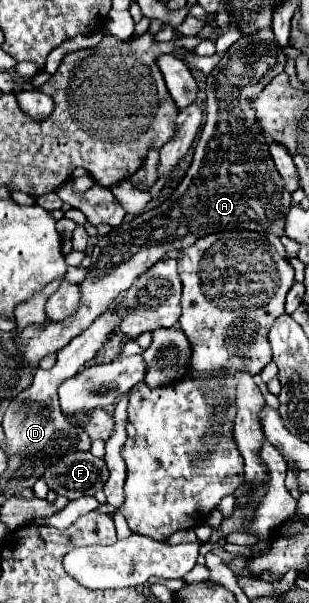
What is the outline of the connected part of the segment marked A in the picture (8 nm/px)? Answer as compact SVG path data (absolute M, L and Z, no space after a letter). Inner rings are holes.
M260 29L252 35L240 37L220 59L220 63L212 69L208 75L208 87L206 87L206 125L200 133L200 139L194 149L194 159L192 165L182 179L182 183L176 187L176 191L170 195L168 201L164 201L156 209L148 209L118 227L114 227L108 235L100 237L92 251L92 265L88 267L88 275L82 281L82 301L78 313L66 321L66 323L46 323L44 327L26 327L18 337L16 337L16 347L20 349L20 357L30 365L38 367L38 361L44 359L48 353L60 351L64 345L70 343L72 337L80 335L82 329L86 329L98 315L104 313L112 305L112 301L128 289L136 277L146 273L156 261L160 261L166 251L172 249L186 249L188 245L194 245L200 237L206 237L210 233L218 231L230 231L230 229L252 229L260 233L272 233L272 235L284 235L284 215L290 205L290 193L282 185L282 177L274 167L274 161L268 153L268 143L264 141L254 109L252 109L252 99L256 93L262 91L262 87L272 81L278 73L284 71L286 65L286 55L278 47L272 29Z

